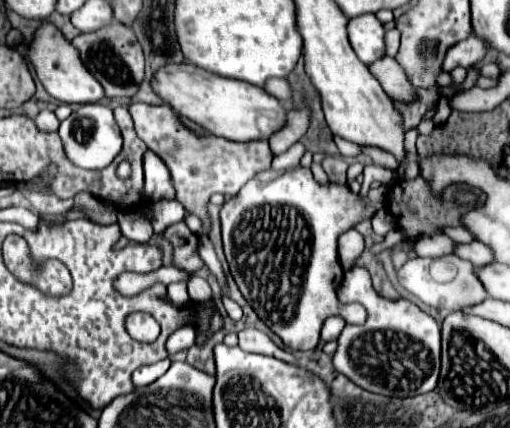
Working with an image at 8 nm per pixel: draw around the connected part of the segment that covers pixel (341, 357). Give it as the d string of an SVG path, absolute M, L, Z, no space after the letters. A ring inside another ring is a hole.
M352 268L344 274L338 300L342 304L360 302L368 310L364 326L346 324L338 338L338 350L332 358L338 372L360 388L396 398L426 394L436 388L440 372L440 326L430 314L408 300L386 300L376 294L366 268Z

